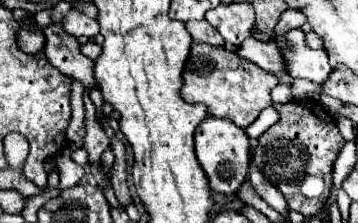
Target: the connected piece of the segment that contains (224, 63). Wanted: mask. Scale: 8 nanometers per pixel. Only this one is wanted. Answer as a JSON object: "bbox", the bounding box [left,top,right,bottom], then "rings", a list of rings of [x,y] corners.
{"bbox":[181,43,277,129],"rings":[[[193,43],[189,57],[191,59],[187,59],[183,69],[183,87],[181,87],[183,101],[203,103],[207,105],[213,117],[231,119],[241,129],[251,125],[257,119],[257,115],[271,105],[269,93],[277,85],[275,75],[237,57],[231,51],[207,43]]]}

